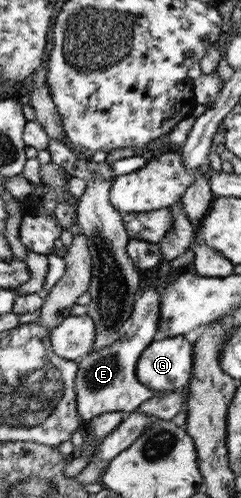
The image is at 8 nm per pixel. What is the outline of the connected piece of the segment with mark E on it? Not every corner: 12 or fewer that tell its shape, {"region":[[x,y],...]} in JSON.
{"region":[[159,269],[121,340],[80,358],[77,414],[128,414],[164,395],[136,377],[160,337]]}

